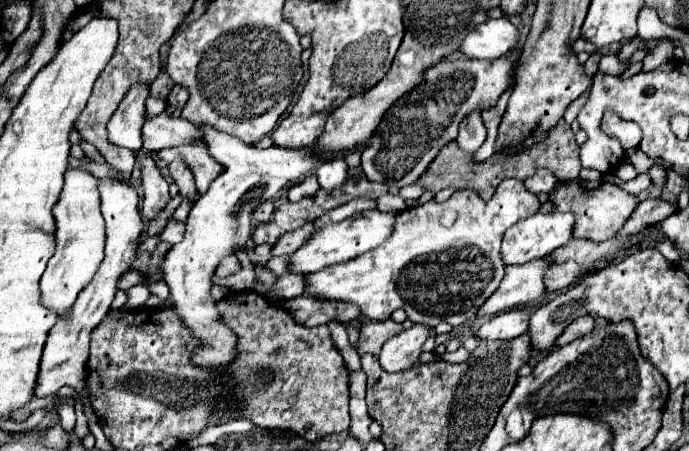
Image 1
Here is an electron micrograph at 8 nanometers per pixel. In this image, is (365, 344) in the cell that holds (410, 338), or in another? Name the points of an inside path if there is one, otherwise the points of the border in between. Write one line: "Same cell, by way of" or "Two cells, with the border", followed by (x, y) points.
Two cells, with the border (378, 356), (381, 352), (383, 343), (386, 343), (387, 339), (390, 339), (391, 337), (398, 335), (402, 330), (404, 330)

